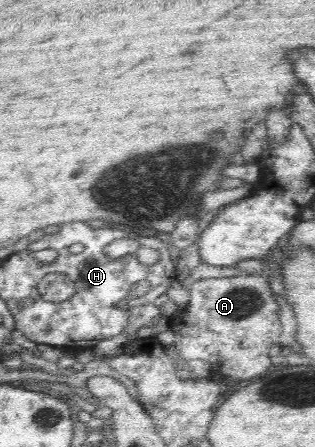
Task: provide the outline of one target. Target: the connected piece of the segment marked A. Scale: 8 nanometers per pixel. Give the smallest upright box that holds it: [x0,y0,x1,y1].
[168,274,282,379]

